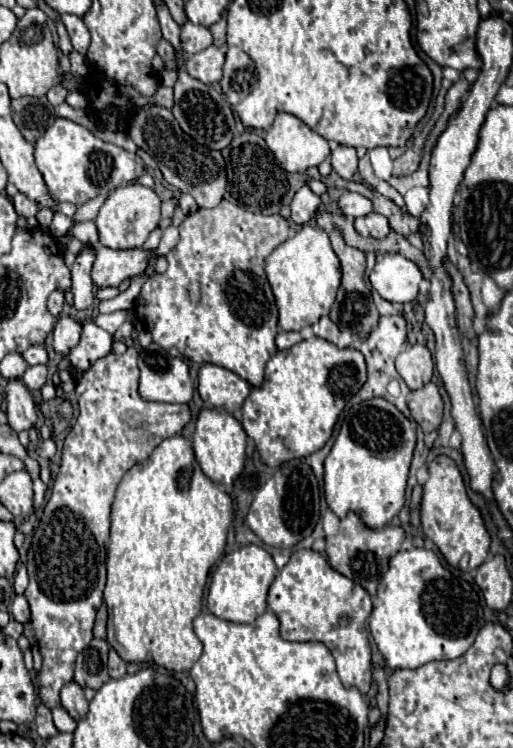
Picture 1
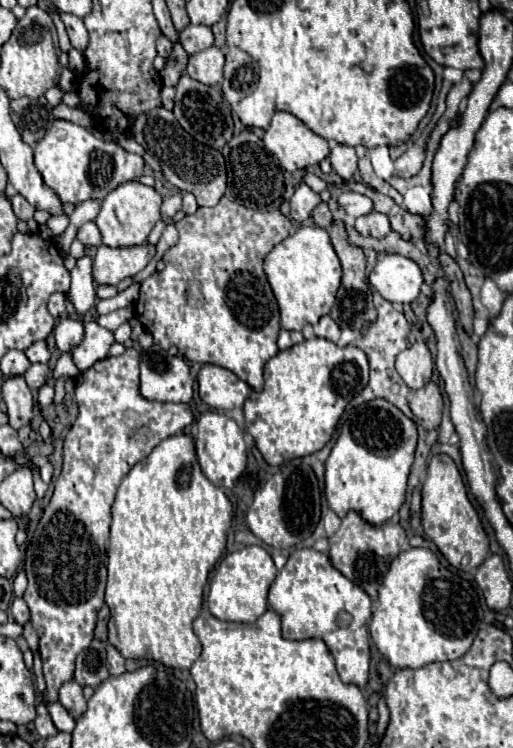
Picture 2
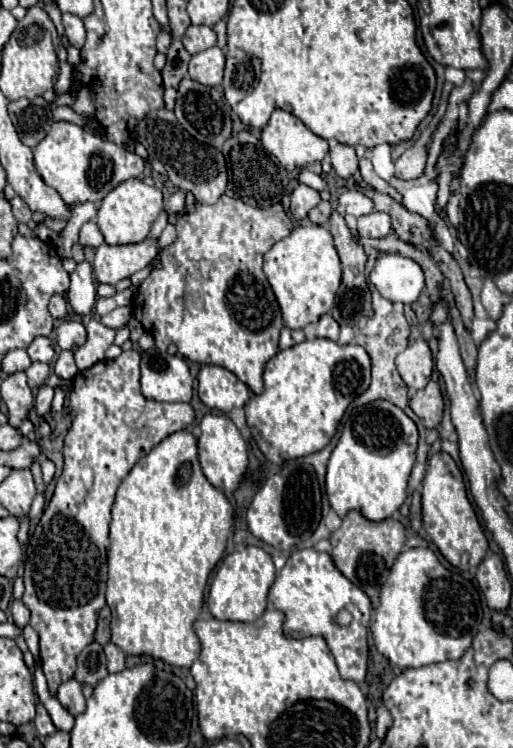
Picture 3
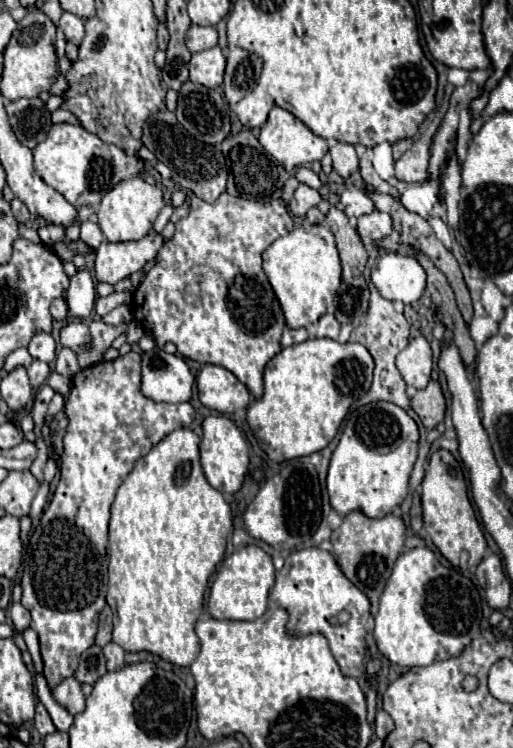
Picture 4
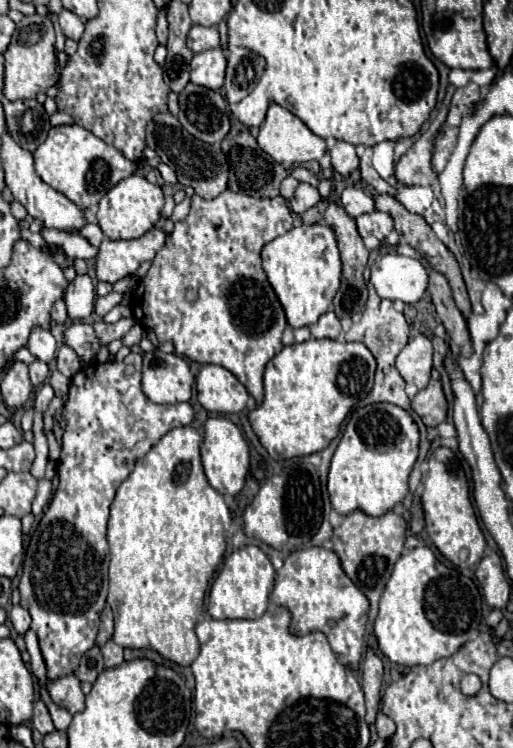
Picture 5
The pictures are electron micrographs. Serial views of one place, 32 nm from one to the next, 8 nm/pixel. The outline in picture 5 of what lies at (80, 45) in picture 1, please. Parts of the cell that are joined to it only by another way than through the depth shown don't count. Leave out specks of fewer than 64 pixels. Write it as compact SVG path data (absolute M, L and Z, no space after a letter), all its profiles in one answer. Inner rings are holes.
M62 10L58 20L60 20L60 28L62 28L64 36L78 42L82 32L84 32L84 22L74 12L70 12L70 10Z

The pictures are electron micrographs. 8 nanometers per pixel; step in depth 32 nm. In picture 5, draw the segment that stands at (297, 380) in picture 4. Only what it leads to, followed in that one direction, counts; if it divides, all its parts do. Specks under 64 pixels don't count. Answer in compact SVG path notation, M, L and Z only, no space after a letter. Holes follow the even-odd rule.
M306 340L302 344L284 346L268 364L264 372L264 400L252 410L250 424L258 434L262 446L274 460L286 460L294 456L308 456L324 450L338 434L350 408L362 400L374 384L376 360L362 342L338 342L338 340Z

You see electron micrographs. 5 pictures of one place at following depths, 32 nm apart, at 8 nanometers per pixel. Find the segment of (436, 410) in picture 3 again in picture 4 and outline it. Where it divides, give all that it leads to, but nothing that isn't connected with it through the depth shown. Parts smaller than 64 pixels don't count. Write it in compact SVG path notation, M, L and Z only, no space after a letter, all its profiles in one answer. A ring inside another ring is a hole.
M430 380L430 384L424 390L418 390L412 398L412 410L420 416L422 424L432 430L436 428L446 414L446 400L442 396L442 388L436 380Z

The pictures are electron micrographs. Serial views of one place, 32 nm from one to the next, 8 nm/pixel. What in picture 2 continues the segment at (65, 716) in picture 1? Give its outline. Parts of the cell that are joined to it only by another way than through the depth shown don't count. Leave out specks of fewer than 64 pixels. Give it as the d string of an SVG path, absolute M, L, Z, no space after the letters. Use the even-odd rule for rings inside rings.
M44 702L44 704L46 704L46 708L48 708L50 716L52 716L52 722L54 722L54 726L56 726L58 730L62 730L62 732L72 732L72 730L74 730L76 722L74 722L74 718L62 708L60 702Z

